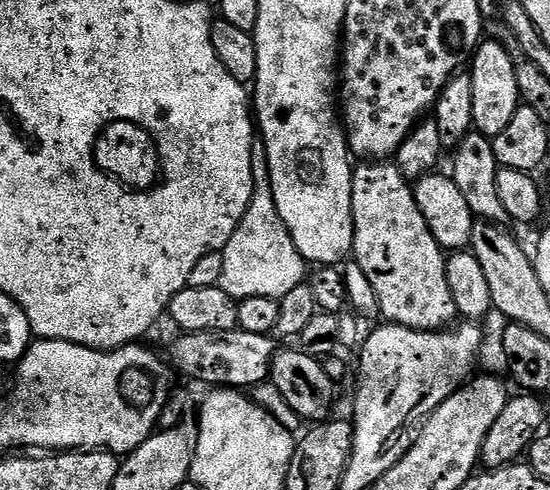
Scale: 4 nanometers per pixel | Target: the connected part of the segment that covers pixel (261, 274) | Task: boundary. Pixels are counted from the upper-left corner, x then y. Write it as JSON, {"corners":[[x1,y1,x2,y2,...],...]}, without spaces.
{"corners":[[261,140,253,144,253,180,253,200,249,200,249,208,245,208,245,216,241,216,241,224,237,224,237,232,229,236,229,244,221,251,224,267,218,287,236,301,249,296,281,299,306,281,307,263,297,252,293,236,289,236,289,228,285,228,285,220,281,220,277,212,277,200,273,200,273,184,269,176,269,156]]}

